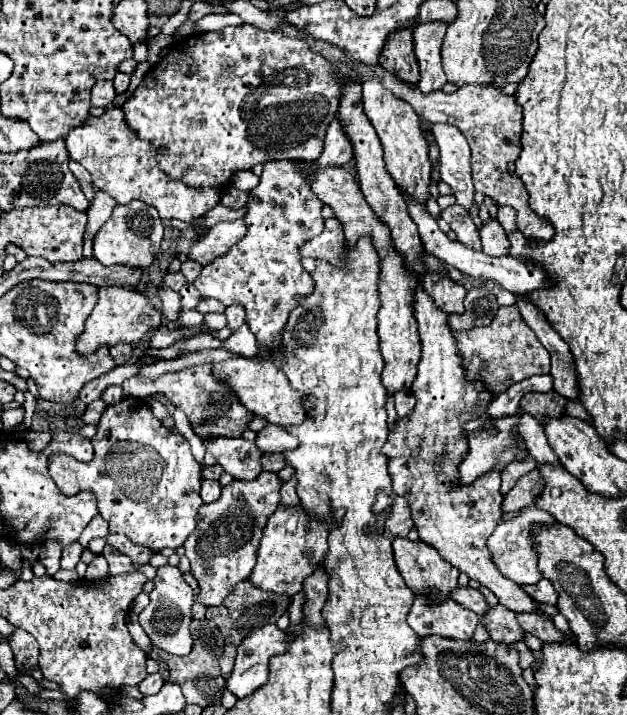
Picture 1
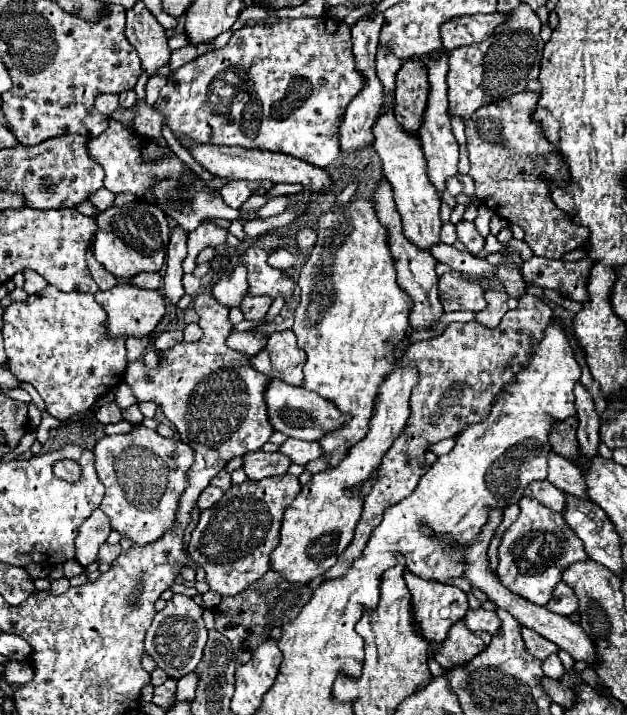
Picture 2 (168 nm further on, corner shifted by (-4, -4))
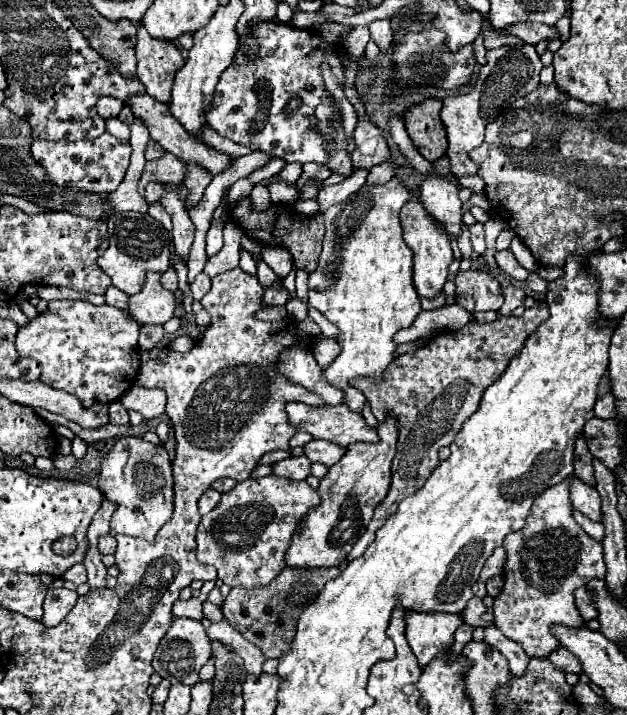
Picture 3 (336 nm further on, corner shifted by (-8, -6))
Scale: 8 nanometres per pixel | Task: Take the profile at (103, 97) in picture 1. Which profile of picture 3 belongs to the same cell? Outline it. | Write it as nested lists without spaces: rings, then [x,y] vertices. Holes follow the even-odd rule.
[[[102,96],[98,102],[96,102],[96,110],[102,118],[112,118],[112,116],[118,116],[118,112],[122,110],[122,102],[116,100],[116,98],[110,98],[110,96]]]

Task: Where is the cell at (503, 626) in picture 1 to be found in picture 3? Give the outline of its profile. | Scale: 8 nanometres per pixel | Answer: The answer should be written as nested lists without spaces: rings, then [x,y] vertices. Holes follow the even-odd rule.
[[[564,646],[558,648],[556,652],[552,652],[550,662],[562,670],[562,672],[574,672],[574,674],[582,674],[582,664],[580,660],[576,660],[576,656],[572,652],[568,652]]]

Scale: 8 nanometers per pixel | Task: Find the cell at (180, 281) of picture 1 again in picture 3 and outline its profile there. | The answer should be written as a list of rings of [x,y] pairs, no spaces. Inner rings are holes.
[[[198,274],[196,280],[190,284],[190,290],[194,294],[194,300],[202,300],[202,296],[210,290],[210,276],[208,274]]]

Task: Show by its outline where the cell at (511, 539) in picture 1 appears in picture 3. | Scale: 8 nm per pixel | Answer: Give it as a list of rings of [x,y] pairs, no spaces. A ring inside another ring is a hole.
[[[564,480],[544,490],[534,500],[532,512],[520,532],[504,538],[504,586],[494,598],[494,622],[508,638],[522,644],[530,658],[548,658],[560,648],[560,642],[552,634],[552,626],[586,626],[586,620],[580,616],[574,602],[574,590],[586,586],[592,578],[606,576],[600,542],[582,532],[572,510],[568,480]]]

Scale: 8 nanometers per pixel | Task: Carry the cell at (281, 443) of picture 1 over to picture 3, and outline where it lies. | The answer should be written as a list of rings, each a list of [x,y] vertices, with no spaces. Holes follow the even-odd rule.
[[[312,440],[310,444],[304,446],[304,452],[310,458],[310,462],[320,462],[330,468],[346,454],[346,448],[326,442],[326,440]]]

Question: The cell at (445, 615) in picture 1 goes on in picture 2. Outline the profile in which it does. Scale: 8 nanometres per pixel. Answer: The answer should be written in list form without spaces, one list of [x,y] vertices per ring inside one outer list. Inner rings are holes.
[[[464,620],[450,626],[446,642],[430,642],[434,646],[434,660],[444,668],[452,668],[456,664],[466,664],[480,650],[484,650],[484,642],[476,632],[468,630]]]

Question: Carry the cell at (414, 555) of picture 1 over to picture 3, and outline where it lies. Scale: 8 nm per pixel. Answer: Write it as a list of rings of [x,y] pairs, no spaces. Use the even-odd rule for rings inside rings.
[[[410,612],[406,616],[406,640],[418,658],[420,668],[428,666],[442,650],[454,642],[454,632],[460,624],[460,614]]]

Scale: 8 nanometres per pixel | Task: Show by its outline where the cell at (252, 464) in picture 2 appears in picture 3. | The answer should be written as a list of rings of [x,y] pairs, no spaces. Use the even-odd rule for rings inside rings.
[[[290,456],[272,466],[272,474],[290,478],[290,480],[306,480],[310,474],[310,460],[306,456]]]

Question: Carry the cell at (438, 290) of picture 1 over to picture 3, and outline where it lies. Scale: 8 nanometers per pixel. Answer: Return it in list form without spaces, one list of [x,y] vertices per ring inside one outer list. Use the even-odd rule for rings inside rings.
[[[468,270],[456,278],[458,306],[468,312],[498,310],[504,304],[500,282],[490,272]]]

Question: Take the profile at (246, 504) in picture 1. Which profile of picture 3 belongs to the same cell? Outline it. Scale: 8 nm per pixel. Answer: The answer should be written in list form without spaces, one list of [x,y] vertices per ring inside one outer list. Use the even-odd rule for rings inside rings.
[[[270,474],[266,478],[238,482],[230,492],[222,494],[222,500],[212,512],[202,516],[196,534],[198,560],[216,566],[218,578],[232,588],[268,586],[286,566],[284,556],[300,522],[318,504],[318,492],[304,480],[296,482]]]

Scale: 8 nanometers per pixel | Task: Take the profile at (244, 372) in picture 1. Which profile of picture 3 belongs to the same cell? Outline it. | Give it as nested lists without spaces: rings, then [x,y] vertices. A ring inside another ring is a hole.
[[[292,402],[286,406],[288,412],[288,420],[292,426],[296,426],[296,430],[304,430],[308,434],[312,434],[314,438],[324,438],[330,440],[338,446],[350,446],[356,442],[376,442],[378,440],[378,432],[376,428],[368,426],[364,416],[360,412],[352,412],[346,404],[338,404],[338,406],[308,406],[302,402]]]

